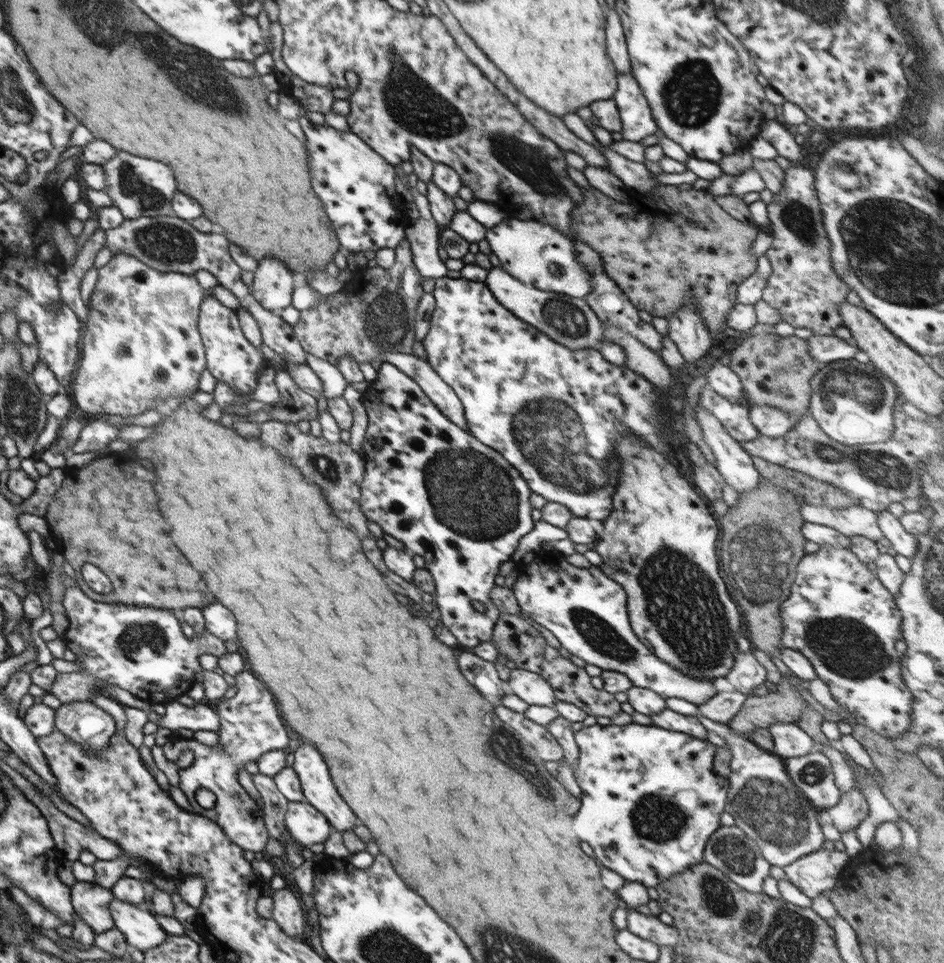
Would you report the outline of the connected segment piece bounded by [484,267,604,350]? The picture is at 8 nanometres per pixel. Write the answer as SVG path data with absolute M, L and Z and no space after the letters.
M493 267L488 271L484 284L488 286L496 301L500 302L500 306L504 306L506 310L510 310L512 314L521 318L520 320L534 326L554 342L570 350L600 348L604 338L604 326L584 299L571 298L563 293L537 290L534 286L513 278L500 267Z

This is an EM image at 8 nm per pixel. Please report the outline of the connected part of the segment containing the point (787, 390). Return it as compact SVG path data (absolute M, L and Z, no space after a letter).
M762 334L755 336L740 337L738 347L732 352L729 367L739 376L743 386L744 403L751 406L772 406L782 412L786 412L793 419L808 415L807 409L810 405L812 377L820 370L820 362L809 353L807 340L796 336L782 338L778 334Z

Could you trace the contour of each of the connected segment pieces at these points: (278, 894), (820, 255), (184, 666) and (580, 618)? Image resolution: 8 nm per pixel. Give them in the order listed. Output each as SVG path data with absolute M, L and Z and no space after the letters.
M288 889L276 890L273 898L273 915L278 926L290 936L295 937L302 934L308 925L306 909L300 904L296 894Z
M795 164L785 170L782 189L778 194L773 194L773 200L767 204L768 218L771 222L771 230L774 235L773 245L766 252L769 262L772 264L772 274L767 280L762 299L772 308L776 308L782 321L795 329L806 328L814 335L834 335L838 327L842 327L842 317L838 312L838 305L846 302L849 287L836 275L831 260L831 242L824 230L823 214L815 187L815 174L812 169Z
M60 559L60 565L69 582L62 602L70 625L62 639L83 668L81 672L56 675L48 693L57 696L63 704L90 701L94 691L105 693L100 681L119 686L142 700L166 704L192 688L196 672L203 670L198 662L202 654L221 657L227 653L224 641L210 631L187 638L173 611L92 600L74 580L73 566L65 559Z
M537 551L518 564L512 592L522 609L534 622L547 628L572 655L602 670L625 674L633 686L654 690L666 698L682 698L702 704L716 693L713 681L682 674L654 656L654 652L632 630L624 587L603 573L599 566L578 568L558 551Z

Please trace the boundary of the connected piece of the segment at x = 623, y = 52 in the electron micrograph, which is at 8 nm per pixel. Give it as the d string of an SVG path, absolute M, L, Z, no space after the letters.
M608 5L605 17L608 18L608 24L606 24L606 46L608 46L609 58L619 74L632 73L630 55L628 54L627 42L619 14Z

